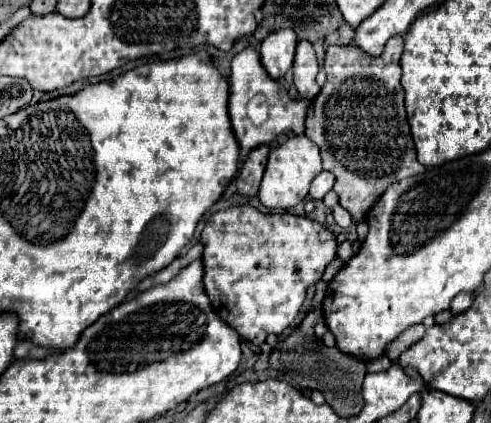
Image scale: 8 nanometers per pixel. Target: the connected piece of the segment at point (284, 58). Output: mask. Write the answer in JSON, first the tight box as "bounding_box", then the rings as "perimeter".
{"bounding_box":[260,29,298,79],"perimeter":[[[278,29],[262,41],[260,57],[262,57],[262,65],[266,67],[270,77],[274,77],[274,79],[284,77],[284,73],[294,63],[296,45],[298,45],[298,37],[292,29]]]}

